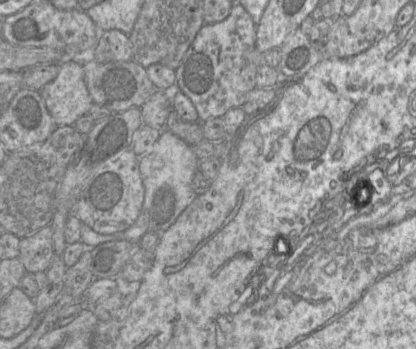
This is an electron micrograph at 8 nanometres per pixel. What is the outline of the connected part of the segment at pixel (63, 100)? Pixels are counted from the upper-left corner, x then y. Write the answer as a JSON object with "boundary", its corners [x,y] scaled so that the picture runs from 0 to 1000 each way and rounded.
{"boundary":[[[180,175],[142,183],[139,215],[94,255],[135,364],[173,358],[226,298],[202,232],[197,186]]]}

